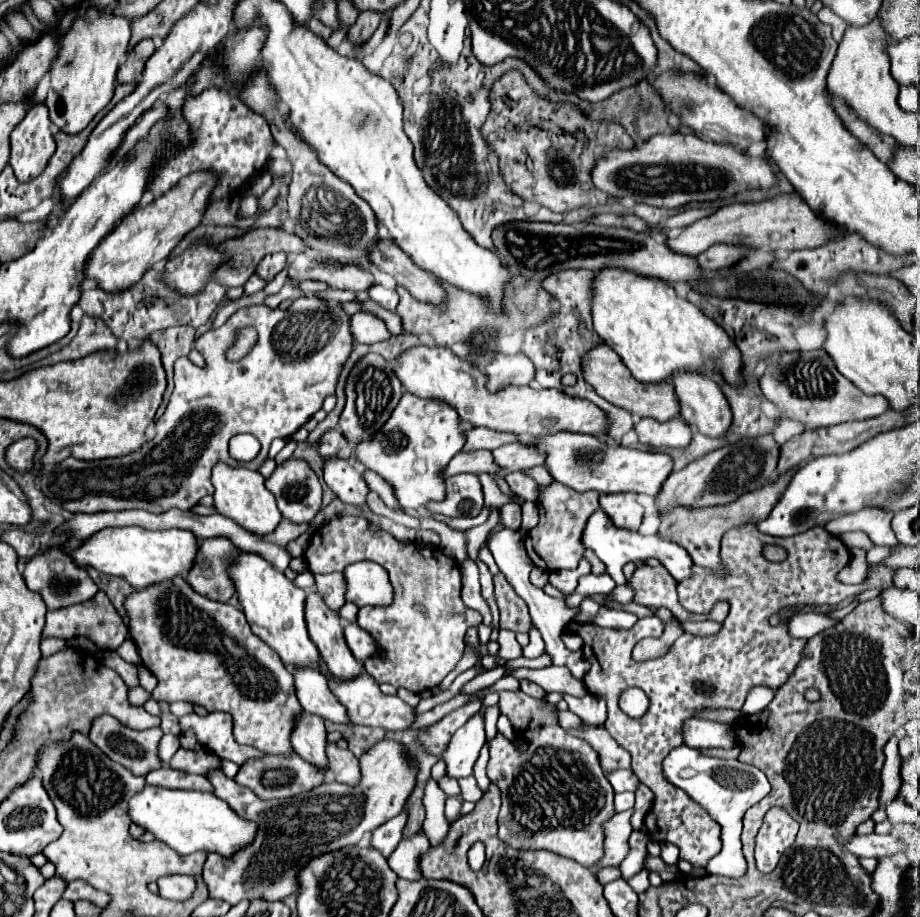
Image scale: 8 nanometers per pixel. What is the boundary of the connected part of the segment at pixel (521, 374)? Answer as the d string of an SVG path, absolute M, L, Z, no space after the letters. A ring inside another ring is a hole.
M494 354L492 362L486 368L488 374L488 388L490 390L500 390L508 384L514 386L524 386L530 384L534 378L534 366L524 354Z

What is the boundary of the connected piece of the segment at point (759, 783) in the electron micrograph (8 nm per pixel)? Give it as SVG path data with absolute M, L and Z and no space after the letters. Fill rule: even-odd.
M682 744L680 748L672 748L672 752L662 762L662 776L682 788L692 800L696 800L702 808L708 810L708 814L722 826L722 852L714 856L706 872L708 874L722 874L728 878L738 878L746 870L746 860L740 852L740 832L742 832L742 816L752 806L758 804L768 792L770 784L756 766L742 764L740 760L720 760L698 754L694 748L688 748Z

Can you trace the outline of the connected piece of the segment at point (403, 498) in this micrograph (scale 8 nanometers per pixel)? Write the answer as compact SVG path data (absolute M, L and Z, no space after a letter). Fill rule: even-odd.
M404 394L400 398L398 406L394 408L392 416L384 424L384 428L380 428L380 432L376 432L376 436L372 436L372 440L364 440L364 442L356 444L354 454L366 466L366 470L376 472L394 488L400 508L422 508L424 502L428 502L428 500L442 500L444 498L444 480L438 476L438 472L464 446L464 432L458 428L458 420L460 418L458 418L456 410L440 400L430 400L430 398L422 400L412 394Z

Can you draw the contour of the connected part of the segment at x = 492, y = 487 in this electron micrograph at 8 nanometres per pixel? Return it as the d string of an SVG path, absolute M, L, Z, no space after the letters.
M480 474L480 482L482 482L482 490L484 490L484 508L482 508L480 516L490 516L492 508L500 508L500 506L504 506L508 502L516 502L512 496L504 494L496 486L496 482L494 482L494 478L490 474Z

